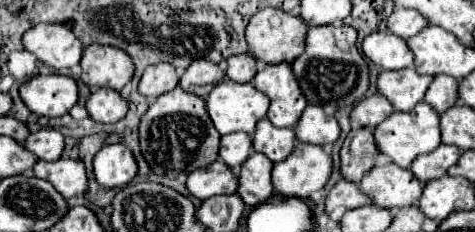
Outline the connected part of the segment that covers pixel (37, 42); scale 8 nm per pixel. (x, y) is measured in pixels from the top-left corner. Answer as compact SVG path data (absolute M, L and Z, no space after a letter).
M37 24L23 34L23 46L45 66L61 70L79 64L83 46L65 24Z

